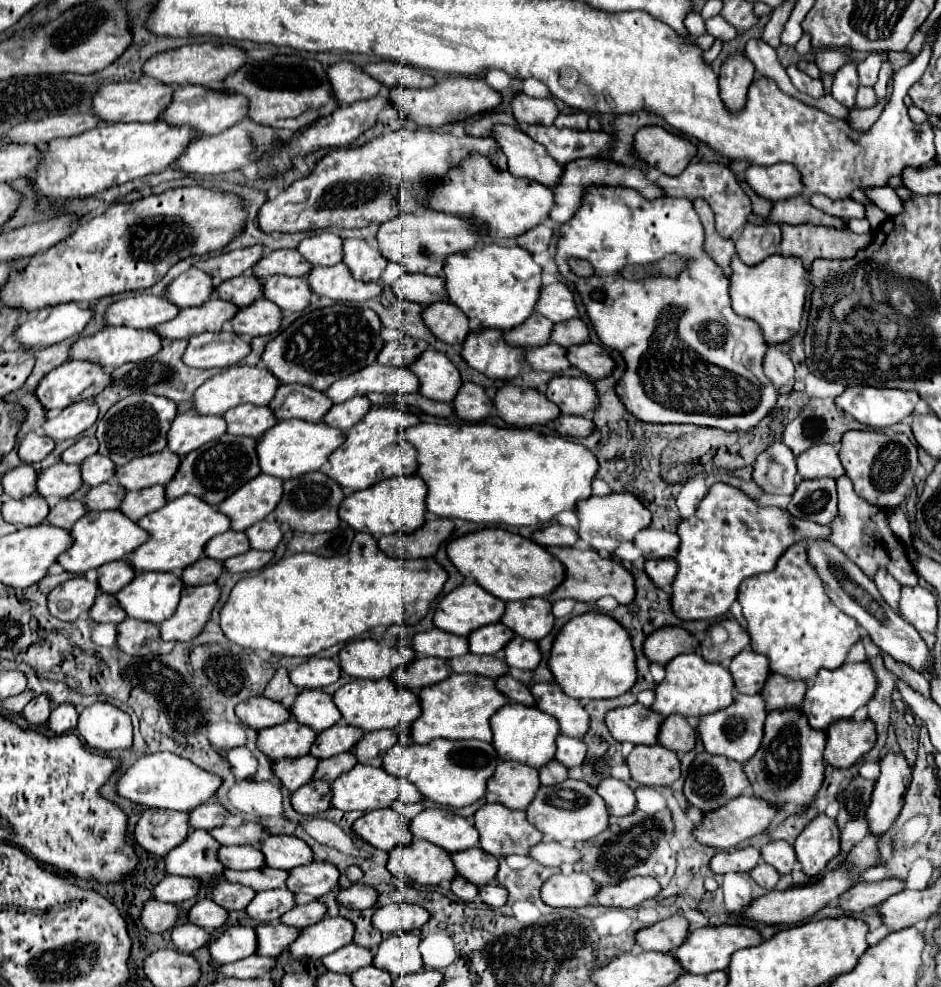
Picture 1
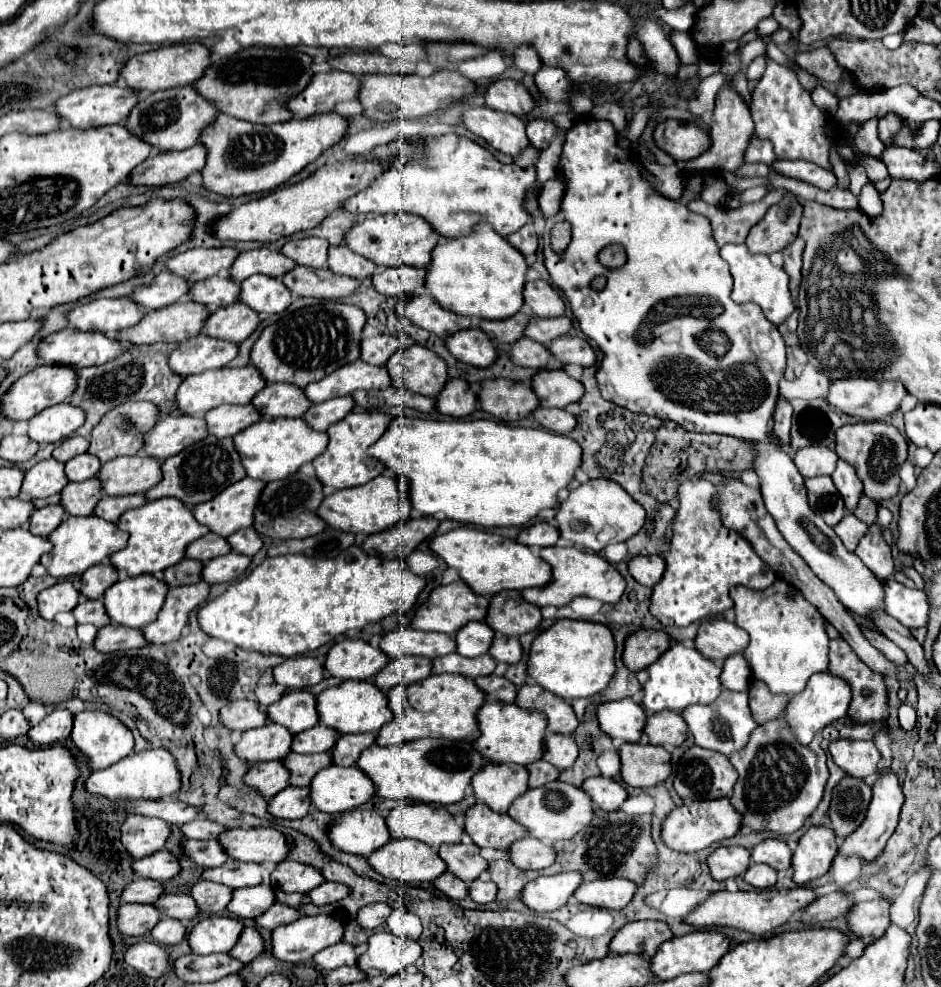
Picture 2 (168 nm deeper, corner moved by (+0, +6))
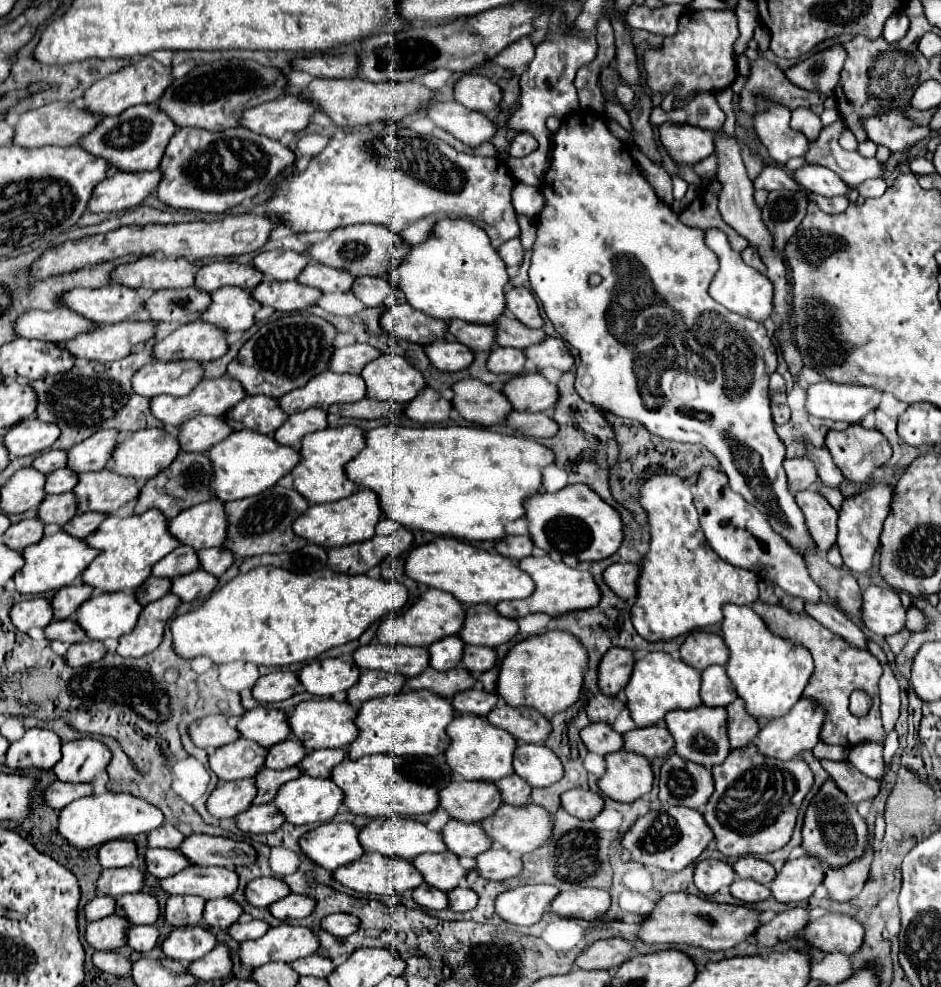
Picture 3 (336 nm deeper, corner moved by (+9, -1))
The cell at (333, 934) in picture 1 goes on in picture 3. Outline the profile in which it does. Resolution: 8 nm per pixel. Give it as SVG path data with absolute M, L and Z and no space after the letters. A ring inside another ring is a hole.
M281 924L277 928L269 928L259 940L245 940L239 946L239 958L245 968L253 970L275 960L291 964L297 958L315 954L317 948L319 940L309 928Z

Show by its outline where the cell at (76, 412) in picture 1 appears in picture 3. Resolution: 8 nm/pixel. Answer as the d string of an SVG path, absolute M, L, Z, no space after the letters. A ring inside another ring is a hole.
M29 418L15 424L3 436L3 446L7 448L9 456L33 456L51 448L57 438L59 438L59 428L55 424Z

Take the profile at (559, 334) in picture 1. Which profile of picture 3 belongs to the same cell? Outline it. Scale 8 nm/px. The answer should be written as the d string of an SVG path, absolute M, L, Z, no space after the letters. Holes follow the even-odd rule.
M503 314L503 318L499 318L495 322L495 342L497 342L497 346L509 346L509 342L517 342L517 348L523 350L525 346L521 342L539 344L543 338L545 338L543 330L527 328L517 318L511 318L507 314Z

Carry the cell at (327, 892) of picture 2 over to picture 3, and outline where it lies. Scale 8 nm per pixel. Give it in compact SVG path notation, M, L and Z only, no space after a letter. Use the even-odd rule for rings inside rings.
M289 894L283 900L277 900L269 906L271 914L277 920L293 920L293 918L305 918L313 912L315 902L309 896L299 896L299 894Z

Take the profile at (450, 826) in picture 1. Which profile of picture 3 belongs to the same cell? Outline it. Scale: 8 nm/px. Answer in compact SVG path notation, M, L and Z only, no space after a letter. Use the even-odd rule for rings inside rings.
M399 816L373 820L359 832L359 842L367 854L379 852L379 854L385 854L391 858L403 858L403 860L413 860L415 856L423 852L443 852L445 850L445 844L439 832L431 832L427 830L425 824L411 820L411 818L399 818Z

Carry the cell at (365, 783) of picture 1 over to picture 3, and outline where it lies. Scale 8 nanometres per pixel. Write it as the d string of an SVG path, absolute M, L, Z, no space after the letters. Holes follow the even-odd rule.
M301 776L285 782L273 798L275 808L291 824L313 824L331 820L343 800L343 792L327 778Z

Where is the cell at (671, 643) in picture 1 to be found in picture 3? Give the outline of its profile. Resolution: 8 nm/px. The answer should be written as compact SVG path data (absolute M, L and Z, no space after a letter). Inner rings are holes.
M611 648L599 662L597 682L599 690L617 696L629 682L633 670L633 654L625 648Z

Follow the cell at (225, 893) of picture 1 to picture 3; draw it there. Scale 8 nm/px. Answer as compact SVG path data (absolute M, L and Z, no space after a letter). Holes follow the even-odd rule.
M169 896L165 904L165 922L171 926L195 926L201 920L205 900L199 896Z

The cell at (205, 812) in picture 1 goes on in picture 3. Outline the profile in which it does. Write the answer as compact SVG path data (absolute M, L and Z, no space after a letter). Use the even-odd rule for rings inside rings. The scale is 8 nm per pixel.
M105 792L99 796L83 796L57 812L57 832L67 844L87 850L97 844L105 844L109 840L131 838L143 832L151 832L163 824L163 812L153 804L145 802L127 792Z

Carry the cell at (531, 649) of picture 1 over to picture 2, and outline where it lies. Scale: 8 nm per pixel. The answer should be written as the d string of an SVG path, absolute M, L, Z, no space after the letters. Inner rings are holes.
M496 635L488 653L496 661L506 661L506 663L514 665L522 659L522 645L520 645L518 639L512 639L512 637L506 637L506 635Z

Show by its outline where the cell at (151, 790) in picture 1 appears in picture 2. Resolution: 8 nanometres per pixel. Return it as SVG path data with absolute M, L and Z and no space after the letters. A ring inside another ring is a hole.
M144 749L130 757L124 757L116 765L110 765L102 771L94 771L86 779L86 789L90 793L104 795L108 799L166 799L180 791L182 779L176 767L176 759L166 749Z

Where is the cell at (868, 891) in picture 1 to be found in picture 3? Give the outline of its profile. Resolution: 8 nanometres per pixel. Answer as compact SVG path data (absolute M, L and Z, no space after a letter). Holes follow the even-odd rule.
M789 908L777 914L771 922L761 924L755 930L755 938L759 946L775 946L777 942L785 942L789 936L795 936L807 924L807 910L803 908Z

